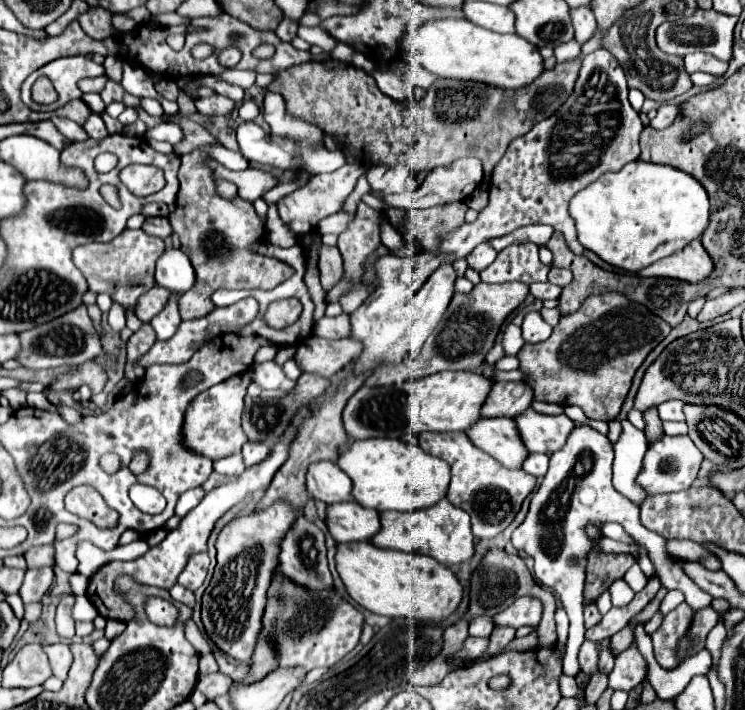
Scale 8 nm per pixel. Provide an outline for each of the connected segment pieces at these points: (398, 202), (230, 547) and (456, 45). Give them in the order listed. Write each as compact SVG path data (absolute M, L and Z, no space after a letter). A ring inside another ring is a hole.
M461 158L449 166L441 166L431 170L423 184L413 192L413 194L389 194L383 196L383 202L387 208L401 208L401 210L423 210L423 208L431 208L431 206L439 206L439 204L447 204L447 202L457 202L457 200L467 200L471 196L471 192L481 184L483 178L483 168L481 168L481 160L477 158Z
M277 502L263 512L235 518L215 540L217 566L211 584L203 594L203 624L215 646L239 662L251 662L257 632L261 630L261 616L267 604L267 588L279 566L277 550L285 530L291 528L295 518L295 508L289 508L287 502Z
M445 18L445 20L431 20L429 24L409 26L403 40L403 58L411 66L421 66L439 78L453 78L453 80L475 80L493 84L499 88L519 88L533 82L543 72L543 58L533 44L523 40L517 34L497 34L475 26L465 18Z

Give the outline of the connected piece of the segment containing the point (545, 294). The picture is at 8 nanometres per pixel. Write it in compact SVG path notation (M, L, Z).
M535 282L531 284L531 294L539 300L557 300L561 296L561 288L549 282Z

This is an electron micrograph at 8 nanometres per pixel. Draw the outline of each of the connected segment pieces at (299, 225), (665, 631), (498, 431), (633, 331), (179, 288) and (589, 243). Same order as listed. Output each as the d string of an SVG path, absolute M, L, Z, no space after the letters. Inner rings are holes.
M345 164L343 168L331 172L331 174L321 174L321 176L313 176L313 180L309 180L303 188L297 188L295 192L283 196L279 202L277 202L277 210L279 210L279 216L281 220L297 234L297 236L305 236L309 232L313 232L317 228L317 222L339 212L345 198L353 192L359 176L363 174L365 170L359 166L359 164Z
M679 604L673 612L663 618L663 624L651 634L655 660L661 668L673 670L679 666L679 640L687 638L687 630L693 622L693 608L689 604Z
M481 418L465 434L473 446L493 456L505 468L521 468L529 454L511 418Z
M603 292L589 296L577 312L563 314L549 340L539 344L525 344L517 358L521 362L521 370L527 374L527 384L531 386L535 400L561 406L575 404L587 414L587 418L609 422L619 416L637 368L643 364L647 354L669 334L669 330L671 326L657 314L649 312L649 308L643 304L633 300L629 302L619 292Z
M169 248L159 256L155 276L157 284L169 288L171 292L187 292L195 282L191 260L179 248Z
M635 160L617 172L605 172L593 184L577 192L569 202L569 214L575 220L577 240L583 248L595 252L607 264L635 274L649 264L681 250L687 246L687 242L701 238L709 224L709 200L705 188L693 176L671 166Z

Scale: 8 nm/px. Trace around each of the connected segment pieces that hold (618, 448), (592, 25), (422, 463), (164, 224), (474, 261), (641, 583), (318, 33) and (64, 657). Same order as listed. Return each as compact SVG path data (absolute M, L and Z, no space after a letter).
M623 420L623 434L615 444L615 462L613 462L613 486L627 496L631 502L641 504L647 496L635 484L643 456L647 452L647 440L641 430L637 430L629 420Z
M591 8L571 10L571 22L573 22L573 28L575 28L575 40L579 44L585 44L597 30L597 22L595 22Z
M369 438L355 440L337 460L337 466L351 478L351 496L365 508L377 512L399 510L415 512L437 504L449 486L449 464L437 456L423 452L419 446L411 446L403 440L393 438Z
M155 216L155 218L145 218L143 222L143 232L145 234L151 234L151 236L157 236L157 238L167 238L171 236L173 228L169 224L169 218L161 218L161 216Z
M479 244L479 246L467 256L467 262L469 262L471 268L483 270L483 268L487 268L487 266L495 260L495 256L497 256L497 252L495 252L495 248L493 248L491 244Z
M633 564L629 568L629 572L623 576L623 580L631 586L633 592L641 592L641 588L645 588L645 584L647 584L647 578L645 578L643 570L639 568L639 564Z
M299 26L297 36L303 38L305 42L309 42L309 44L315 44L315 46L323 48L323 54L327 54L327 56L331 56L333 48L337 46L337 40L331 34L327 34L323 28L305 28L305 26Z
M67 642L49 644L49 646L45 646L45 654L49 656L49 664L51 664L53 676L65 680L65 678L67 678L67 672L69 672L69 666L71 666L71 662L73 662L69 644L67 644Z

